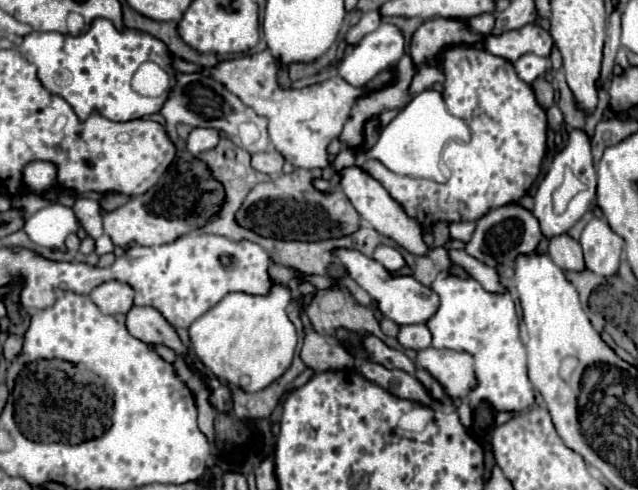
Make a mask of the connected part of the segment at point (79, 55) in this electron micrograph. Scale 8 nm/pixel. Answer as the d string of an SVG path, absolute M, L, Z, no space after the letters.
M97 19L91 29L83 35L61 35L61 33L29 33L19 51L29 63L37 67L39 81L55 95L61 95L77 113L81 121L89 118L91 113L99 113L111 121L129 121L139 119L151 113L157 113L165 101L165 97L145 97L133 91L131 79L141 61L145 61L145 53L153 55L153 61L167 63L167 71L171 71L169 49L159 39L125 29L117 31L111 21Z

